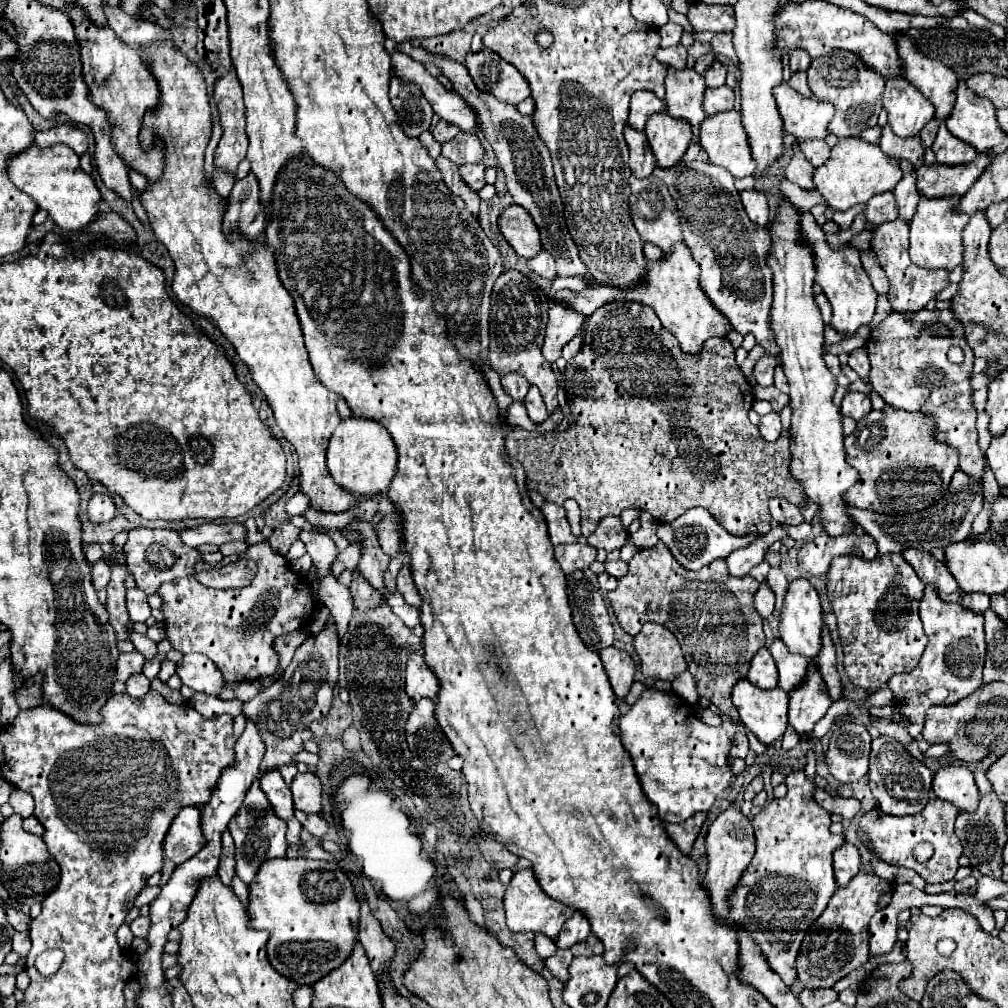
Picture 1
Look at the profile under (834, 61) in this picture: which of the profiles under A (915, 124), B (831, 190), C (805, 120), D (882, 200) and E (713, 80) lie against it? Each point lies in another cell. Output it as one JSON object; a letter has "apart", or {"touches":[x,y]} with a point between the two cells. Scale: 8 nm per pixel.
{"A":{"touches":[883,93]},"B":{"touches":[848,136]},"C":{"touches":[831,104]},"D":"apart","E":"apart"}

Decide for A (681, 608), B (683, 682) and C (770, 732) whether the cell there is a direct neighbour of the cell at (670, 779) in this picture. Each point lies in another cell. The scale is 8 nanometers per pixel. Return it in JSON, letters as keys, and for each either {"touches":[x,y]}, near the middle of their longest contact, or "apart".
{"A":{"touches":[729,749]},"B":{"touches":[683,698]},"C":"apart"}

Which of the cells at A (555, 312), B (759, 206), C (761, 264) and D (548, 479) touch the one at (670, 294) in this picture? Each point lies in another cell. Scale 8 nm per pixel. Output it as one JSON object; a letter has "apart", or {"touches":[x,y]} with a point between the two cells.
{"A":{"touches":[572,306]},"B":"apart","C":{"touches":[703,289]},"D":{"touches":[679,341]}}

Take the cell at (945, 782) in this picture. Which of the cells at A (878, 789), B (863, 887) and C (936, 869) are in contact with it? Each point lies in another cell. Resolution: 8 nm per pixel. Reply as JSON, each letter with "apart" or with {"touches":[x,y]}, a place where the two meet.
{"A":{"touches":[931,784]},"B":"apart","C":{"touches":[946,800]}}

